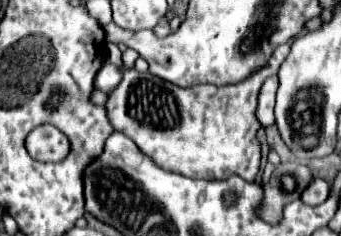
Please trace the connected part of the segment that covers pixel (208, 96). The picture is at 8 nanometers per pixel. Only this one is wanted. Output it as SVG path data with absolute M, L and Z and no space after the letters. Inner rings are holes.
M107 44L109 60L123 70L123 82L111 90L105 102L109 122L117 132L129 136L143 154L165 170L191 176L217 180L231 174L241 176L245 182L253 182L261 166L261 144L257 130L261 128L255 118L257 96L265 78L279 72L281 62L289 54L289 44L279 46L263 70L245 78L233 86L191 86L179 88L149 72L141 74L135 68L121 64L121 50L117 44Z

